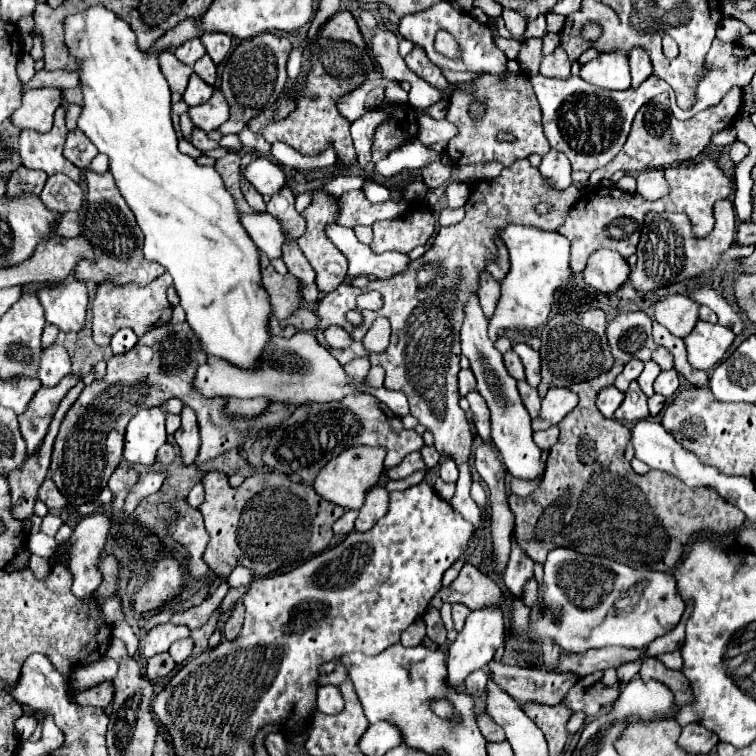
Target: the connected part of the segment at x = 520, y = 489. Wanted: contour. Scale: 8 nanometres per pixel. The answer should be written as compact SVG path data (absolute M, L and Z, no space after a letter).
M514 478L514 480L510 482L510 490L512 490L514 494L528 496L528 492L532 492L538 484L540 484L540 480L518 480L518 478Z

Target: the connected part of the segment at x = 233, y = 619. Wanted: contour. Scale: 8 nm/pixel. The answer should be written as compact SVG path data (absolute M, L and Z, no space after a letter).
M238 604L238 606L232 610L232 614L228 616L228 620L226 620L224 638L226 638L226 640L234 640L234 638L240 634L242 622L244 622L244 606Z

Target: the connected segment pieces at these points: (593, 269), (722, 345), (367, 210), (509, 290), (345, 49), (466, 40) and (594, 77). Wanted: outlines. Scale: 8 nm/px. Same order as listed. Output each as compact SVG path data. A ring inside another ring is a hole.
M600 250L588 258L584 268L584 282L604 294L610 294L628 280L628 274L630 266L618 252Z
M696 322L696 328L690 332L690 336L684 338L686 352L688 352L688 362L696 370L710 370L714 368L730 344L734 342L732 330L720 326L720 324L710 324L710 322Z
M360 190L344 192L338 198L338 204L340 204L340 212L338 212L336 224L348 226L348 228L354 228L358 224L372 226L376 220L392 220L408 208L406 200L400 200L400 202L388 200L382 204L370 204L364 192Z
M508 226L500 230L510 254L510 270L500 282L500 298L490 318L490 336L496 336L496 330L534 330L548 320L548 314L554 304L558 290L566 288L574 272L570 270L570 244L558 232L540 230L534 226Z
M338 12L334 18L330 18L324 24L324 28L318 32L318 38L312 44L310 60L312 60L312 70L298 98L298 108L280 122L272 122L272 108L270 108L262 112L258 118L250 120L248 128L260 132L270 144L284 142L306 156L320 154L324 146L332 142L338 154L338 162L352 166L356 164L356 152L350 138L350 122L338 114L334 100L340 94L346 94L356 86L360 86L362 82L366 82L366 70L370 66L370 58L362 34L358 32L356 20L350 12Z
M440 2L434 4L432 8L426 8L424 12L416 12L412 16L402 16L398 22L398 34L410 42L414 42L416 46L420 46L426 56L436 64L436 66L444 66L450 70L460 70L460 72L490 72L490 74L498 74L502 76L502 72L506 72L506 62L508 58L496 48L492 34L486 26L482 26L480 22L476 22L470 14L464 12L456 12L448 2ZM438 30L446 30L448 34L454 36L460 52L456 58L446 58L440 52L436 52L434 48L434 36Z
M618 48L600 54L598 58L590 60L580 68L580 76L586 82L606 90L628 90L630 88L628 52L620 52Z

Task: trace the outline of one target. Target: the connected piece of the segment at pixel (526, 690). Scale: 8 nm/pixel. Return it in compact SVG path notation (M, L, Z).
M492 660L488 664L492 680L508 692L518 704L546 704L546 706L556 706L558 702L564 700L572 684L580 680L580 676L572 672L548 672L542 670L540 666L532 666L532 672L522 666L506 666L502 662Z

